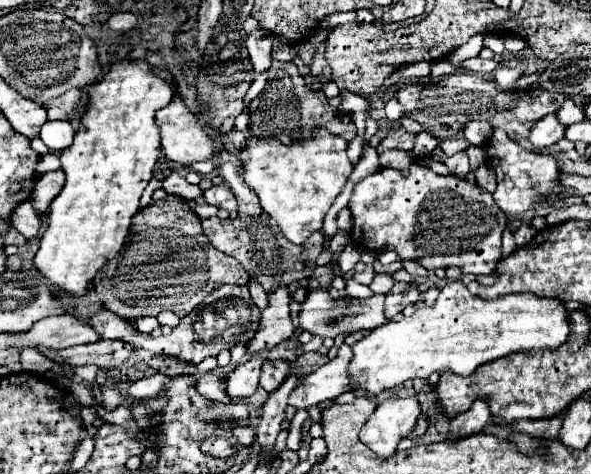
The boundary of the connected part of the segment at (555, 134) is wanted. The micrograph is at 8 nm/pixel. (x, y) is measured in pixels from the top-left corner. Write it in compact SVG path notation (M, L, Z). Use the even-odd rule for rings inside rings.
M548 114L540 118L530 132L530 142L534 148L546 148L554 142L558 142L564 136L564 126L556 120L556 114Z

